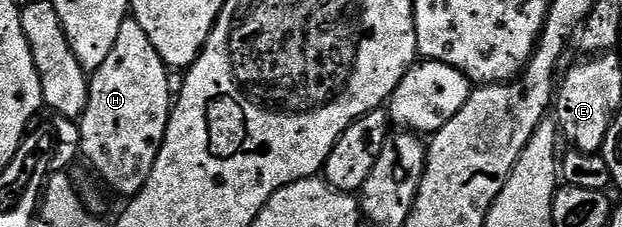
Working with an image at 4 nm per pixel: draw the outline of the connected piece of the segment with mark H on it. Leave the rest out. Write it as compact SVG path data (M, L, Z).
M128 19L120 23L120 35L116 35L116 43L112 43L108 59L104 59L104 63L100 63L100 67L93 70L89 78L90 97L80 118L80 153L83 158L87 157L91 167L124 197L134 196L141 191L144 183L148 183L148 175L152 175L156 155L160 155L172 108L169 75L171 76L168 66L160 59L156 47L152 47L152 39L144 35L144 27L140 27L140 23L133 19Z

